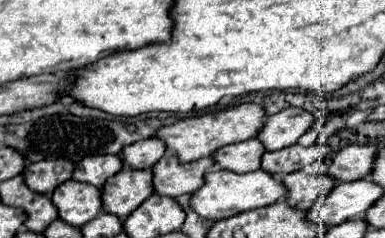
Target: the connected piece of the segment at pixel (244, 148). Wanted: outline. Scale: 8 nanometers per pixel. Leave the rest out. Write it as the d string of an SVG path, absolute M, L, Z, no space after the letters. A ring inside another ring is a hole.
M253 137L235 145L221 147L219 151L215 151L213 159L221 169L229 169L235 173L251 173L259 169L263 153L263 143L259 143L259 139Z

